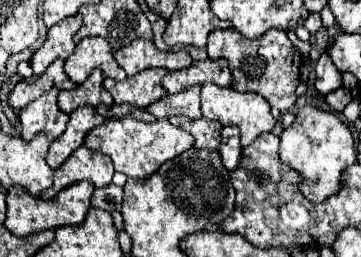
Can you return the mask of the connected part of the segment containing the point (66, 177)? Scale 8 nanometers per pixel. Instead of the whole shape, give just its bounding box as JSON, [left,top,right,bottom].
[41,147,113,201]

